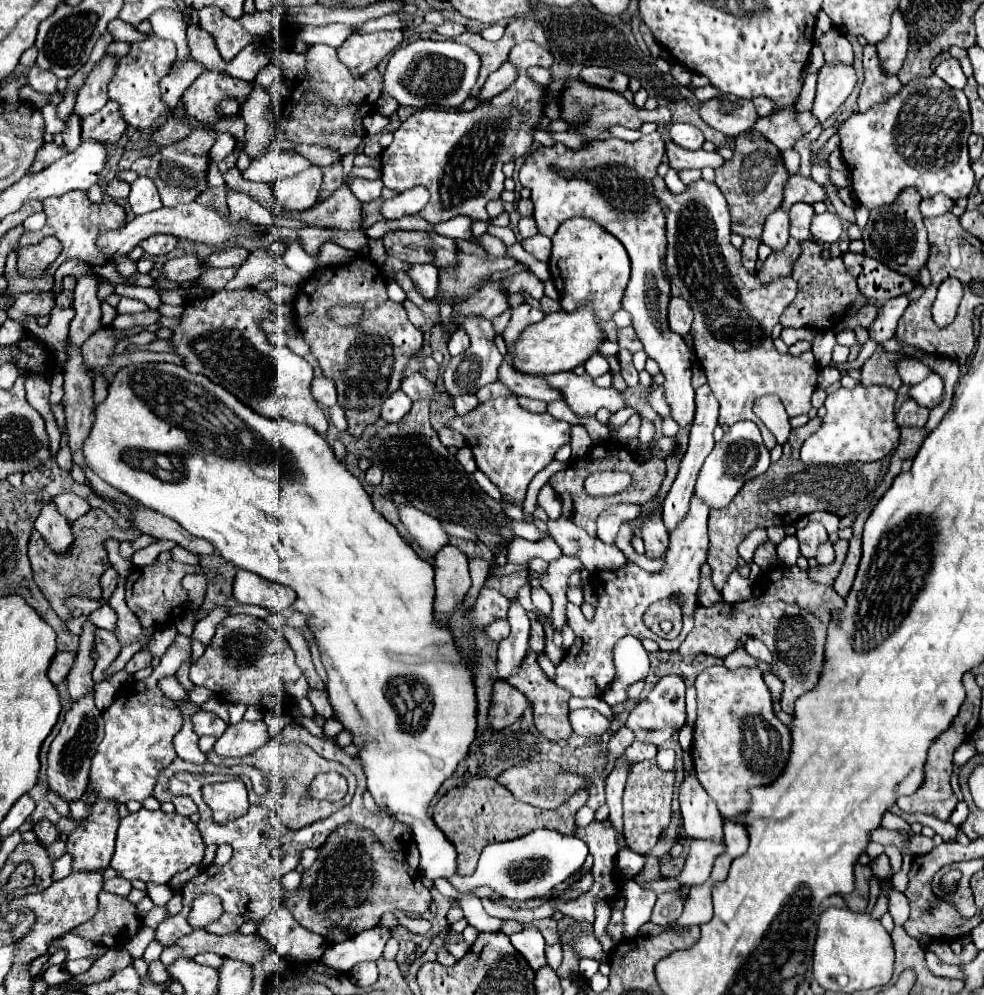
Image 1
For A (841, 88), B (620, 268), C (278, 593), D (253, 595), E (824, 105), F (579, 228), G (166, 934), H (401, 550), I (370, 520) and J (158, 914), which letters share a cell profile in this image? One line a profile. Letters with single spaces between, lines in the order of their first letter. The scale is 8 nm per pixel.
A E
B F
C D
G
H I
J

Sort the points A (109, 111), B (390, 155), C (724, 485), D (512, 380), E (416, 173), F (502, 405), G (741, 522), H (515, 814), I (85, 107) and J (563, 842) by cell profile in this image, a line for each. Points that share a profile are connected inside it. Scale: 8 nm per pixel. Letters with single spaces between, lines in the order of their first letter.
A
B E
C
D
F
G
H
I
J

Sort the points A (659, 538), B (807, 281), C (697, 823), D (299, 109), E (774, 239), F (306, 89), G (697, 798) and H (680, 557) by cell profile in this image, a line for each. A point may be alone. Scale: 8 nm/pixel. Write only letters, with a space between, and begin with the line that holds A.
A
B
C G
D F
E
H

